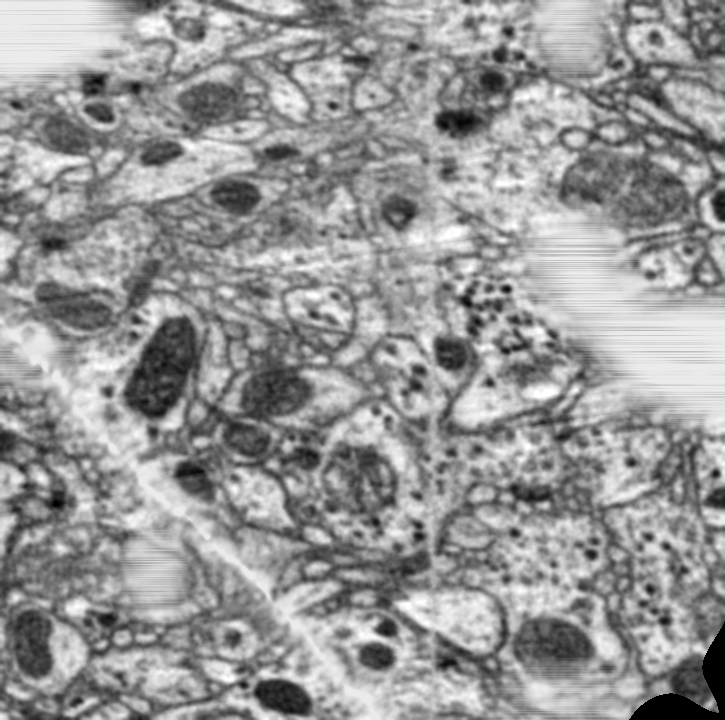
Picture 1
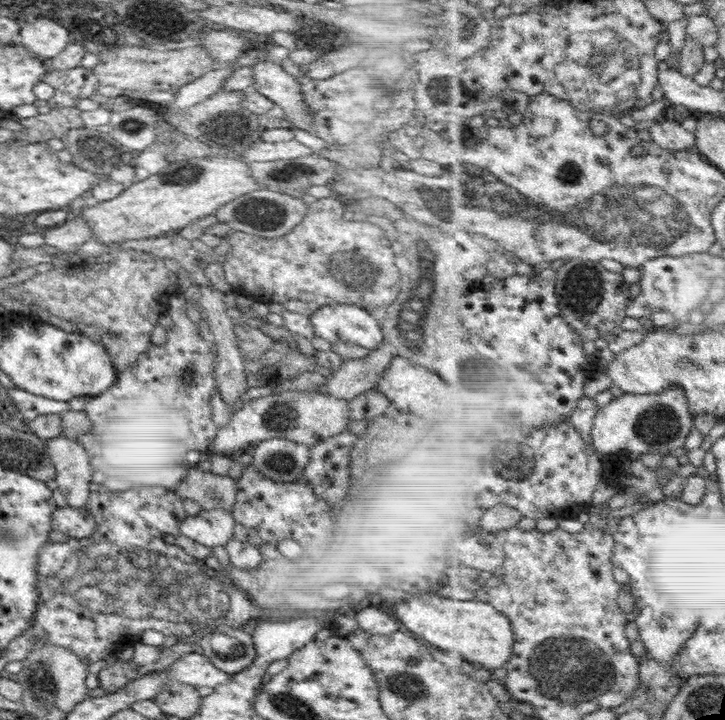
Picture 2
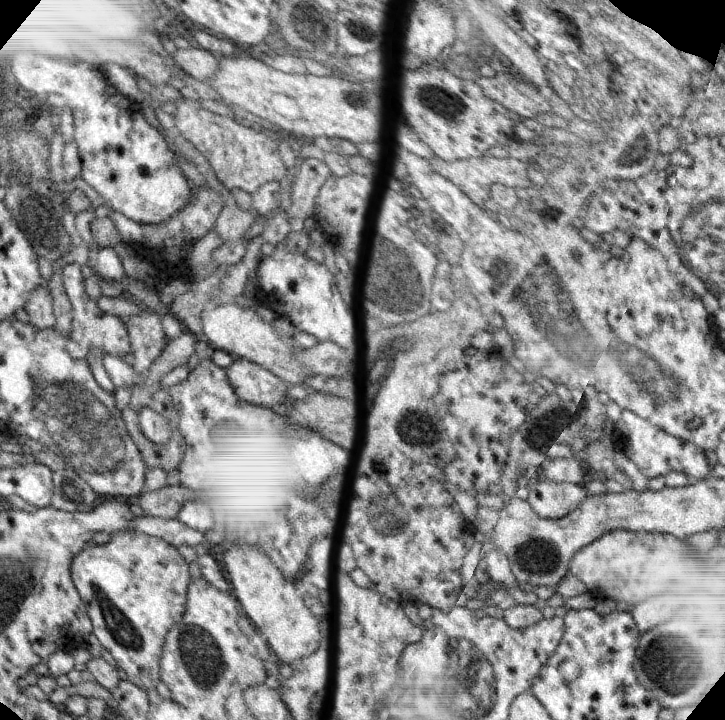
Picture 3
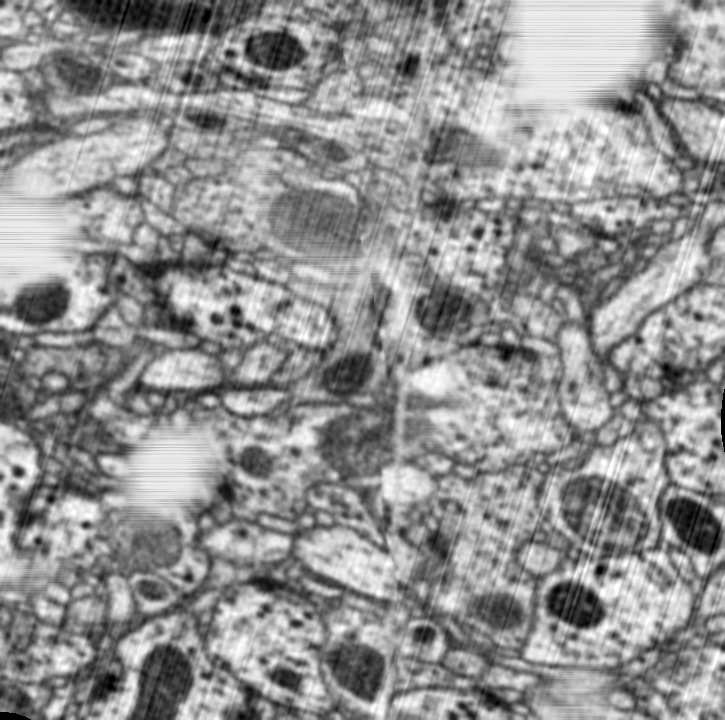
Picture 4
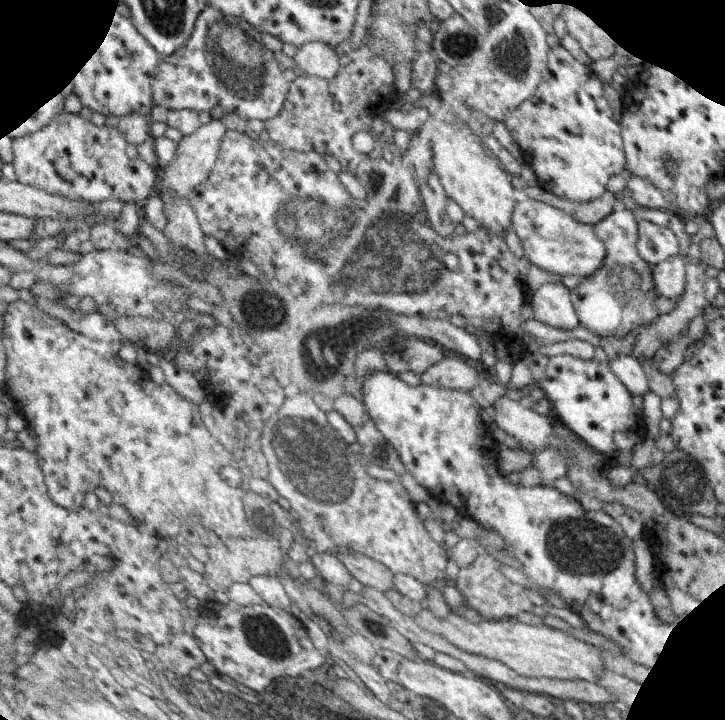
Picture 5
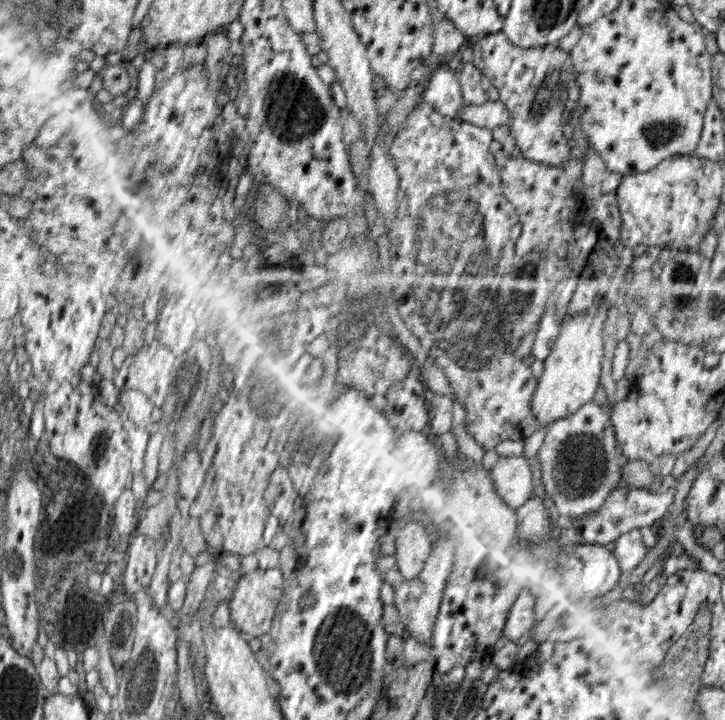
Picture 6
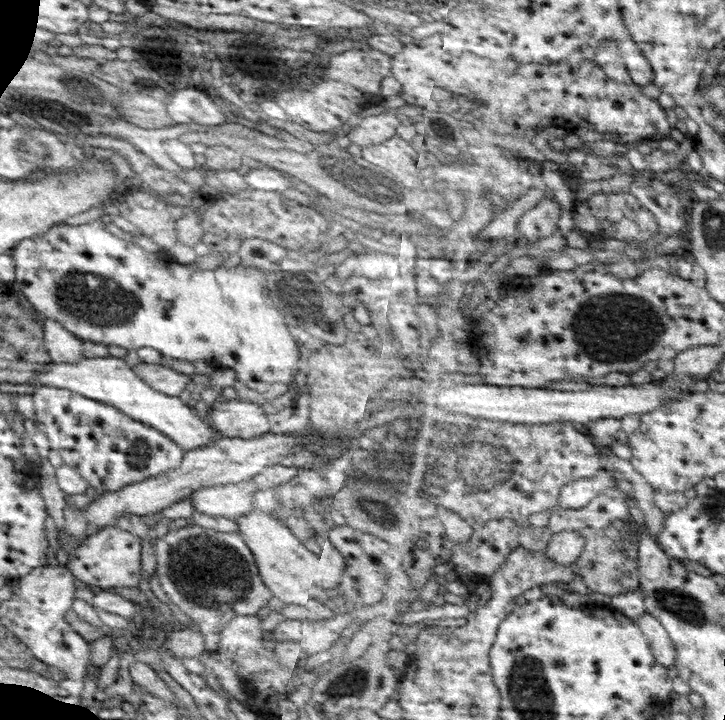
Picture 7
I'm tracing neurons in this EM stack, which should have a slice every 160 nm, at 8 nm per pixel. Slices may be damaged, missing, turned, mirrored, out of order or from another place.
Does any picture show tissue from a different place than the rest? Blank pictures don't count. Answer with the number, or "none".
none

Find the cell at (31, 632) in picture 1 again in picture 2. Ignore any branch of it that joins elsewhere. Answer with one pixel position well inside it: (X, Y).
(52, 680)

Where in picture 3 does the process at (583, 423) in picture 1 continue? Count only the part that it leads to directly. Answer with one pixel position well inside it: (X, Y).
(541, 551)

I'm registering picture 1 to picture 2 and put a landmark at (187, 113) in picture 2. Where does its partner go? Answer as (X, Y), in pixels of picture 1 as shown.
(163, 92)

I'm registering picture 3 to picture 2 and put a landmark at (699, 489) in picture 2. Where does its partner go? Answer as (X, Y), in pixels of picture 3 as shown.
(534, 634)

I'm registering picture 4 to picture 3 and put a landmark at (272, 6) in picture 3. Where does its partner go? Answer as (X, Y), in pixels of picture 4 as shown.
(38, 85)

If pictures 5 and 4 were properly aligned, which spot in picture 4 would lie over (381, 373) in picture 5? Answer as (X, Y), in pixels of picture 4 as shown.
(308, 338)

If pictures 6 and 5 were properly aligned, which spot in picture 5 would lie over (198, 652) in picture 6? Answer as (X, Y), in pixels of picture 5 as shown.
(498, 668)

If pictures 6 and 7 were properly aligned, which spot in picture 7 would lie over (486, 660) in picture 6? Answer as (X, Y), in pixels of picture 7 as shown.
(51, 436)

